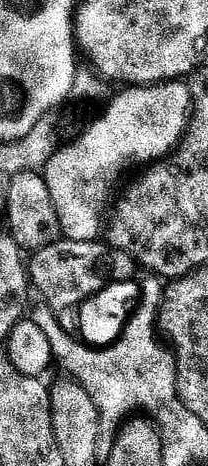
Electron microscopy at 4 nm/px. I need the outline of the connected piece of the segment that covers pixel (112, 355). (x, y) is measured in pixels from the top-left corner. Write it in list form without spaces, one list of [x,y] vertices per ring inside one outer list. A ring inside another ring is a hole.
[[[41,308],[35,311],[34,317],[32,313],[32,324],[47,336],[55,362],[62,365],[68,372],[65,374],[89,395],[103,420],[120,421],[136,411],[142,411],[147,418],[153,419],[159,434],[165,431],[166,425],[162,425],[162,417],[157,417],[158,409],[166,405],[166,397],[162,397],[162,393],[170,393],[174,401],[182,401],[182,397],[178,389],[177,362],[167,348],[165,350],[156,342],[156,329],[148,329],[145,333],[138,329],[133,333],[132,339],[130,334],[124,333],[107,348],[91,349],[74,335],[73,338],[49,308]],[[158,397],[162,397],[162,401],[158,401]]]

